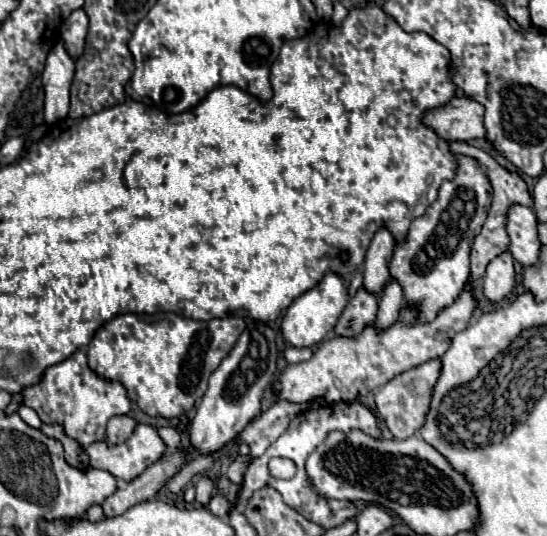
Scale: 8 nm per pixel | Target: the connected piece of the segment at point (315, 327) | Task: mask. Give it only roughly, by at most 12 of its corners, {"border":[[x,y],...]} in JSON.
{"border":[[327,273],[283,315],[293,347],[313,347],[333,331],[349,295]]}

